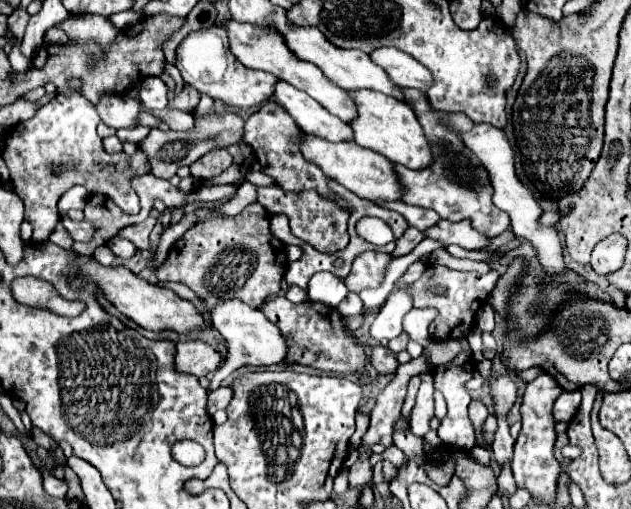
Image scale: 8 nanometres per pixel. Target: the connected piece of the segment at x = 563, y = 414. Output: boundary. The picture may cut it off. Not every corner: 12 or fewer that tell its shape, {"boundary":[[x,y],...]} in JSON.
{"boundary":[[563,391],[553,405],[557,421],[571,421],[581,391]]}

